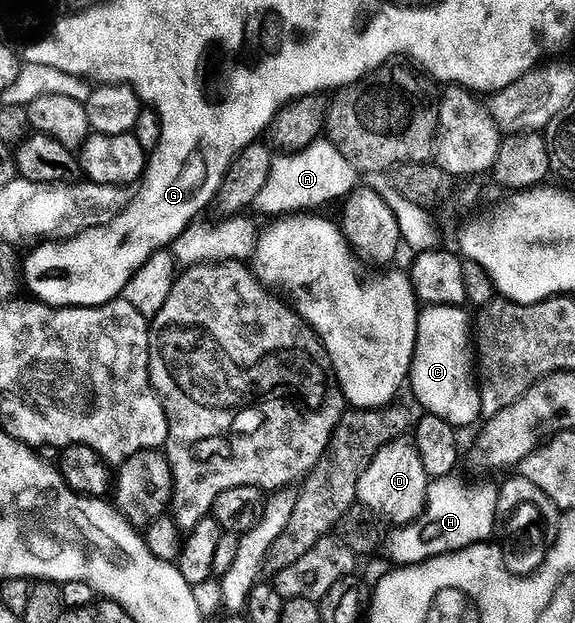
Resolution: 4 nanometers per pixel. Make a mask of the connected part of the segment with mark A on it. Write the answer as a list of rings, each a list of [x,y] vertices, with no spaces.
[[[317,141],[309,147],[288,153],[285,159],[277,158],[270,173],[270,181],[256,192],[255,210],[264,215],[282,217],[287,213],[308,213],[313,209],[324,209],[335,199],[347,200],[357,190],[356,171],[358,167],[349,156],[343,155],[332,143]]]

